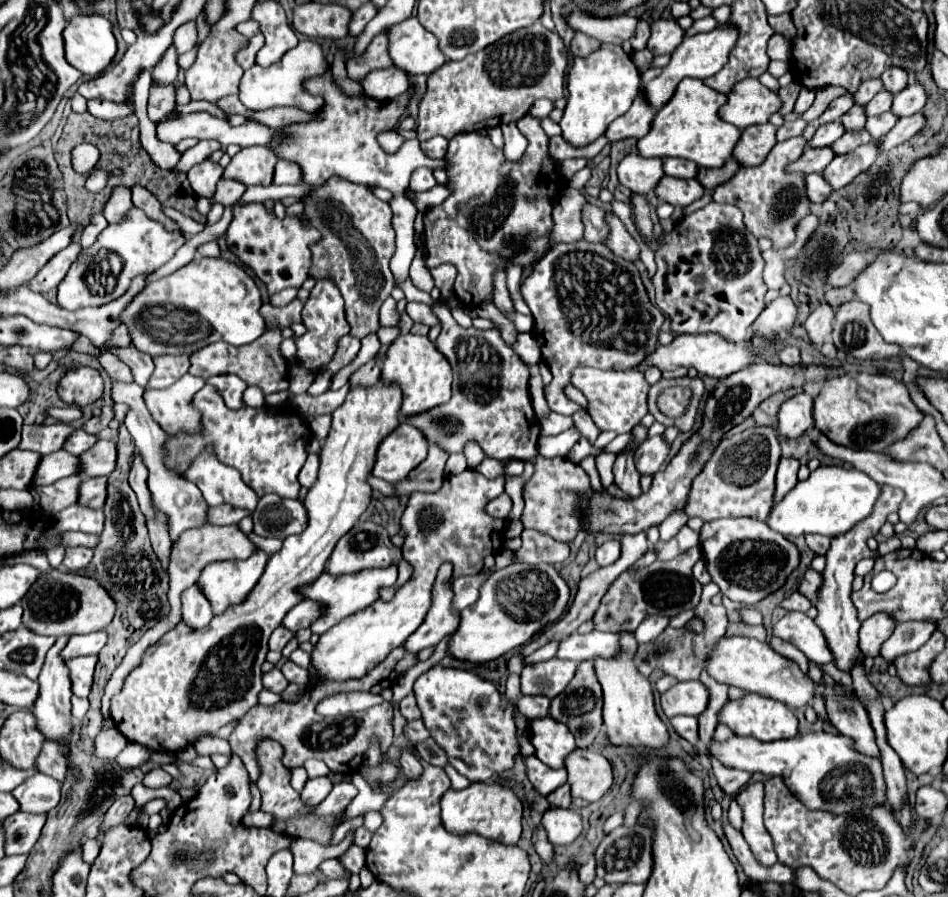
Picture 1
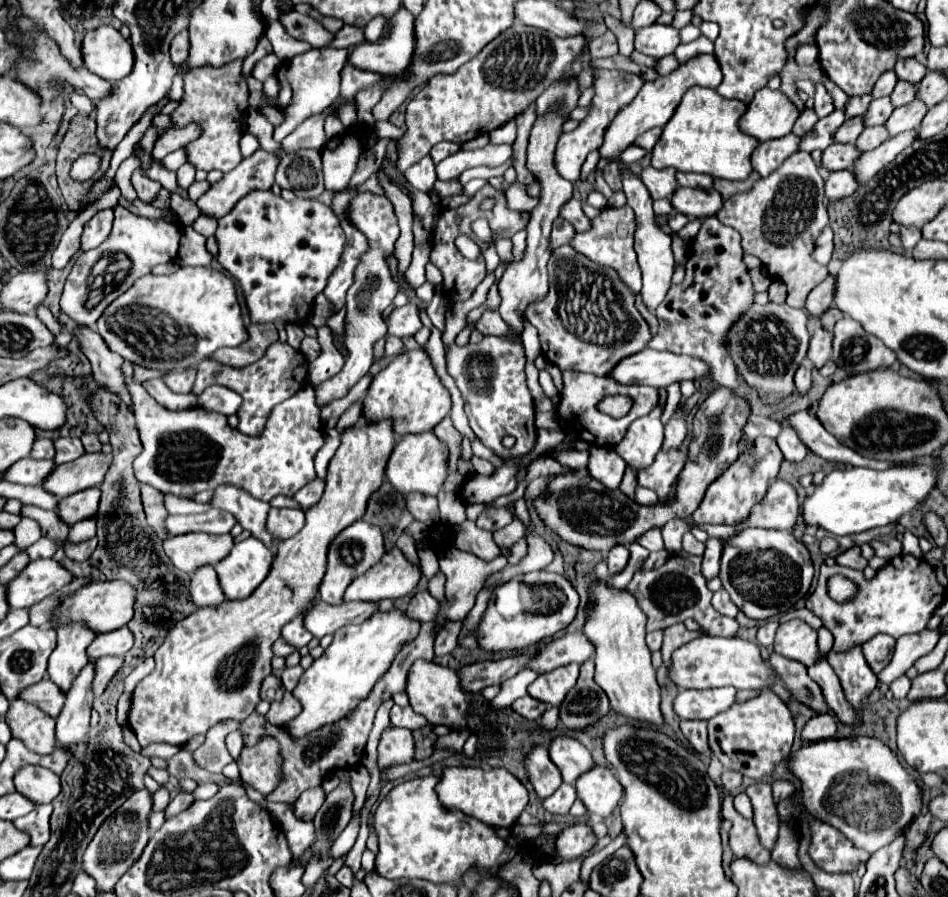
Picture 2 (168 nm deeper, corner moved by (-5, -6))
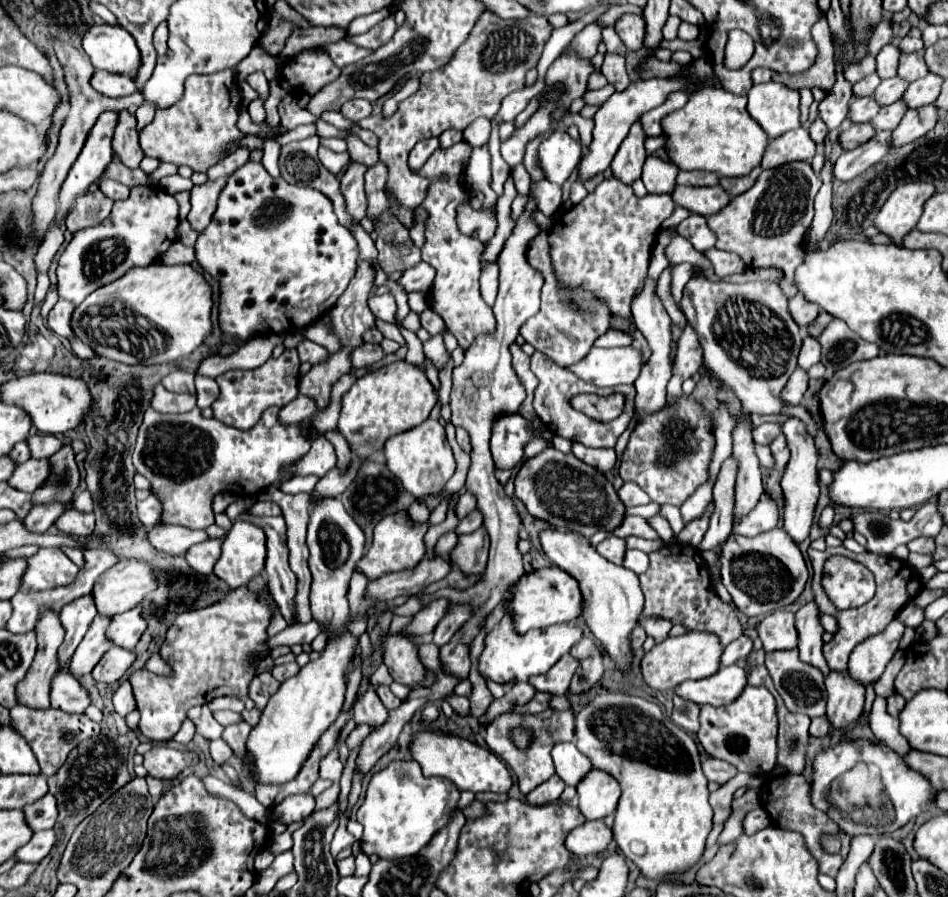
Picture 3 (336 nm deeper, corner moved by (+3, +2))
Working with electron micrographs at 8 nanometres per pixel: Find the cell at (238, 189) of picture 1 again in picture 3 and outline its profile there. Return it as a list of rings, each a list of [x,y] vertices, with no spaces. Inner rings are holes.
[[[182,220],[180,226],[178,226],[178,240],[180,240],[182,244],[186,244],[186,246],[194,246],[196,238],[198,238],[198,232],[190,226],[188,220]]]

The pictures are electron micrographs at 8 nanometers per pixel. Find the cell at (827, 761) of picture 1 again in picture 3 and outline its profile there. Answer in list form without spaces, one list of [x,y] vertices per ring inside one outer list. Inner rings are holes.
[[[866,738],[842,740],[820,750],[812,762],[812,804],[826,812],[850,838],[860,832],[880,838],[902,828],[920,808],[932,802],[930,782],[914,772],[890,746]],[[854,770],[854,772],[852,772]]]

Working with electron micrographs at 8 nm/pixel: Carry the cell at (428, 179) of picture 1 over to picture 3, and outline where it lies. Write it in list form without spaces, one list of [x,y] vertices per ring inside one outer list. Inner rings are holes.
[[[438,138],[418,142],[418,144],[410,150],[410,156],[408,156],[408,166],[410,166],[410,170],[412,170],[412,172],[418,172],[436,148],[438,148]]]

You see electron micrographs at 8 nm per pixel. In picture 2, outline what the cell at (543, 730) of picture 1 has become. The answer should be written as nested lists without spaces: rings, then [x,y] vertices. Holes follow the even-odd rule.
[[[560,736],[552,740],[550,760],[562,772],[562,780],[572,786],[584,772],[594,768],[594,760],[590,752],[578,740],[568,738],[568,736]]]

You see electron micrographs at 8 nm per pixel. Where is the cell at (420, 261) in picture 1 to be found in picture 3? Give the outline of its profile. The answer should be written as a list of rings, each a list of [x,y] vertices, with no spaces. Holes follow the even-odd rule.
[[[408,292],[408,304],[412,312],[422,314],[424,308],[428,308],[428,296],[424,292]]]

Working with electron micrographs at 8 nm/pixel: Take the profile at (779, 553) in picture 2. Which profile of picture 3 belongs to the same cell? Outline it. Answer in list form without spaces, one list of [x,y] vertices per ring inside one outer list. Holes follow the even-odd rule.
[[[774,528],[754,538],[732,534],[720,550],[720,578],[742,614],[762,616],[792,604],[804,590],[808,570],[798,544],[782,528]]]

